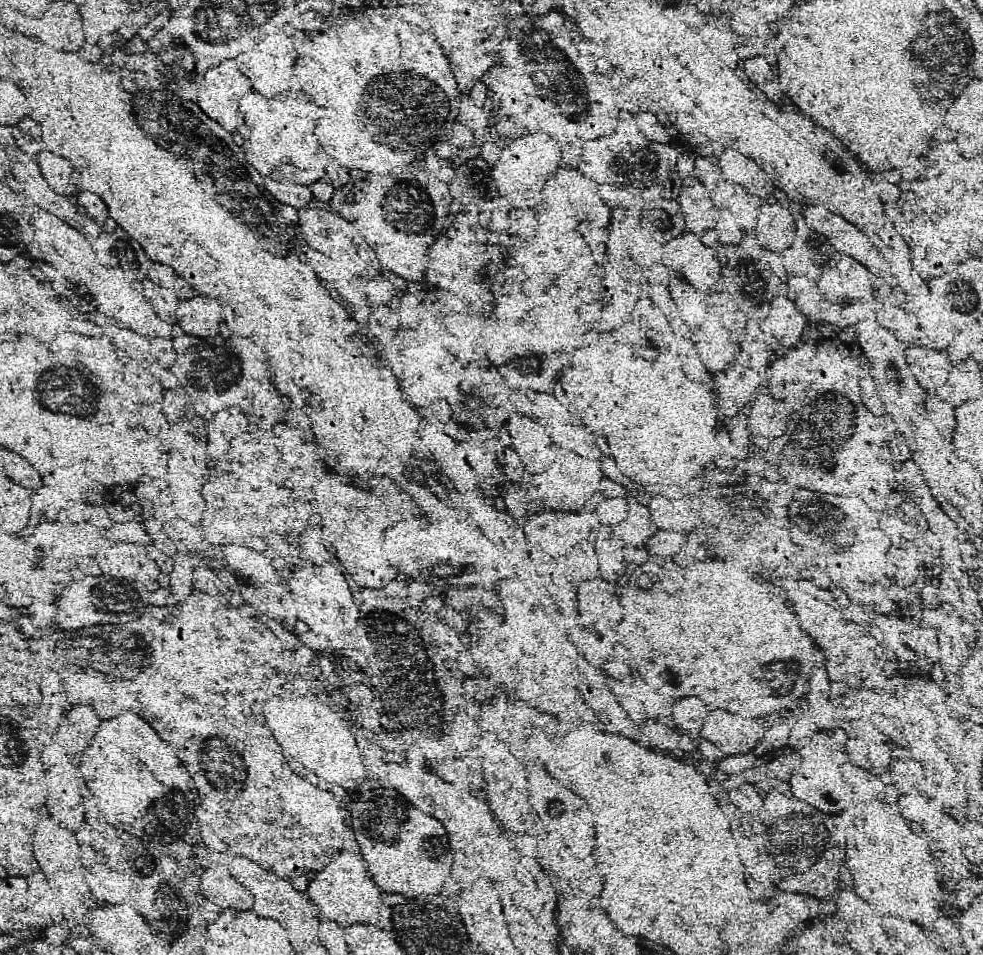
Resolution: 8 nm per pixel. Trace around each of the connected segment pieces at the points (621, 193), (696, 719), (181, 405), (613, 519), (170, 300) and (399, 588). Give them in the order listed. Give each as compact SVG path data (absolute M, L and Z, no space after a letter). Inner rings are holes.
M599 184L599 186L597 186L597 198L599 198L609 210L615 210L615 208L627 210L627 208L633 204L627 190L621 190L621 188L609 186L609 184Z
M697 698L681 700L673 710L673 718L679 734L691 736L695 740L699 740L701 726L707 720L707 716L709 716L709 708Z
M167 390L163 402L159 404L159 408L169 424L173 424L183 414L185 406L187 406L187 396L181 390Z
M605 498L593 512L601 524L617 524L627 514L625 498Z
M143 280L143 290L141 290L141 296L145 296L145 302L149 304L151 312L167 322L167 324L173 324L175 322L175 310L177 310L177 296L173 290L167 290L163 286L157 286L153 284L151 280Z
M391 580L385 588L383 588L385 596L389 596L391 600L403 600L407 596L407 582L401 580Z

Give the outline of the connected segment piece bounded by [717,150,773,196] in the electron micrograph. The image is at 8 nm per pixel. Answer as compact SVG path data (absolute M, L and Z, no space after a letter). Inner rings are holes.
M725 150L717 160L717 168L723 182L737 184L751 196L767 196L773 190L773 184L765 178L763 170L753 160L737 154L735 150Z

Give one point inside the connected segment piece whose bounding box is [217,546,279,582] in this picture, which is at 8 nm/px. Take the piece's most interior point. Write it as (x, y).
(248, 562)

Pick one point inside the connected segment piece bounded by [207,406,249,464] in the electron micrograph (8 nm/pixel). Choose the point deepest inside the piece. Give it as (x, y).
(229, 423)

